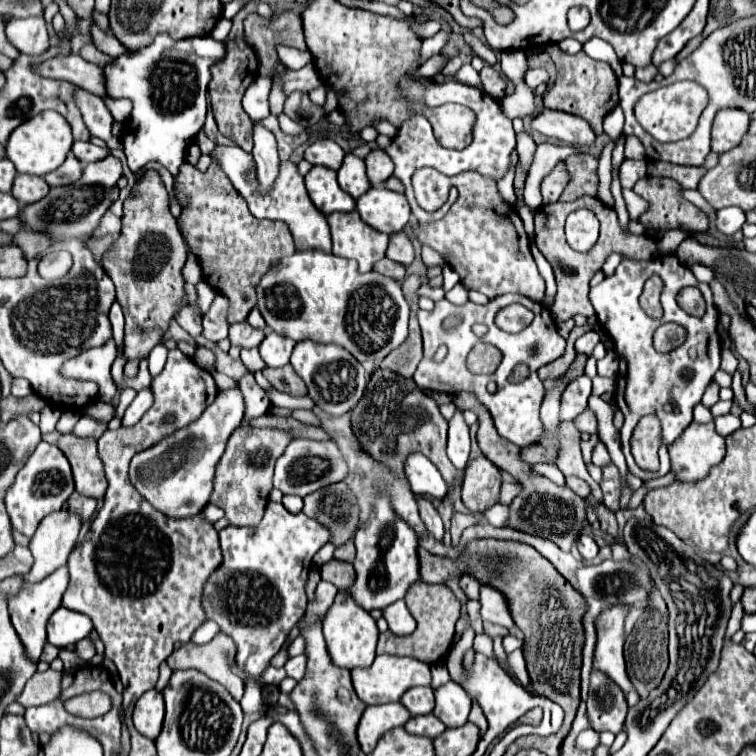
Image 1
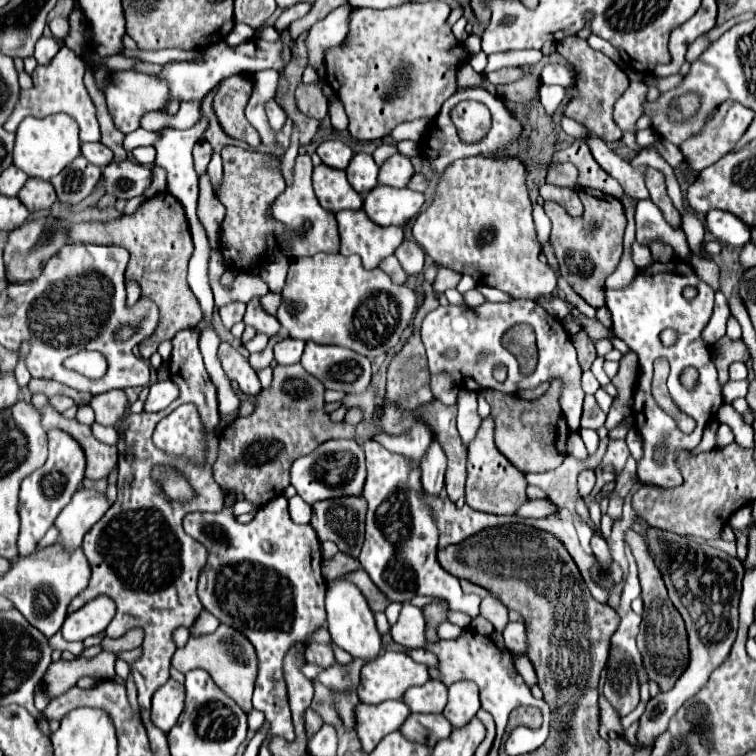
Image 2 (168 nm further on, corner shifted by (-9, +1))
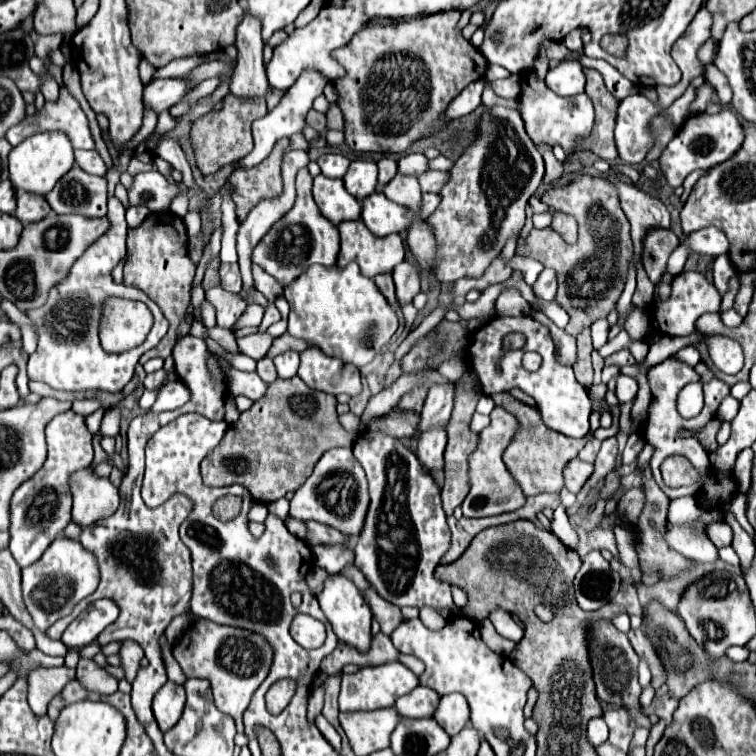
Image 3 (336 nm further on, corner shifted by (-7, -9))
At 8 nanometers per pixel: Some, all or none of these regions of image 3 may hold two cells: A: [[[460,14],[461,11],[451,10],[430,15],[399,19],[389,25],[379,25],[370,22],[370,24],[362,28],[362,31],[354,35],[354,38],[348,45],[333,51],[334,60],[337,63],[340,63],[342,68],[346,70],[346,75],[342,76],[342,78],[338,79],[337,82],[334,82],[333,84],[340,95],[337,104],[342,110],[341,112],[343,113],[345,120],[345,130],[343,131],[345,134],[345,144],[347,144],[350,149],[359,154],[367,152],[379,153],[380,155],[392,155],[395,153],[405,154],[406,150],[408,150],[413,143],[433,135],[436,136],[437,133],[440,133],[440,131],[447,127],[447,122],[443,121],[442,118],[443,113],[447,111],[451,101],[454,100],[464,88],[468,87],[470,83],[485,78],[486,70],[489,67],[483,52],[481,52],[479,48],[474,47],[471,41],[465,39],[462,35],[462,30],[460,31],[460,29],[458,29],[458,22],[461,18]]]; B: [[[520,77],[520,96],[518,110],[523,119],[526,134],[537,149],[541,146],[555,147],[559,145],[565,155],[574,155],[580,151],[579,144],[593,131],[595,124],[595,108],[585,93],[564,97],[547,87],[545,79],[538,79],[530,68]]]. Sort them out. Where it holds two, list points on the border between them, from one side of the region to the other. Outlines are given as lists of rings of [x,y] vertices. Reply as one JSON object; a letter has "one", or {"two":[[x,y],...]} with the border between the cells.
{"A":"one","B":"one"}

